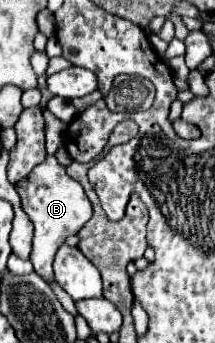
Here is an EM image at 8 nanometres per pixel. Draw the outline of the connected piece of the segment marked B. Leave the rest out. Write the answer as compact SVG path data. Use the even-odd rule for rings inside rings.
M48 155L44 163L36 165L34 171L16 185L18 195L22 199L22 209L34 223L34 243L32 243L32 255L30 261L34 265L34 271L44 277L46 281L52 279L52 261L60 245L64 245L66 237L76 235L78 229L90 219L92 205L78 181L74 181L66 169L56 161L54 155Z

